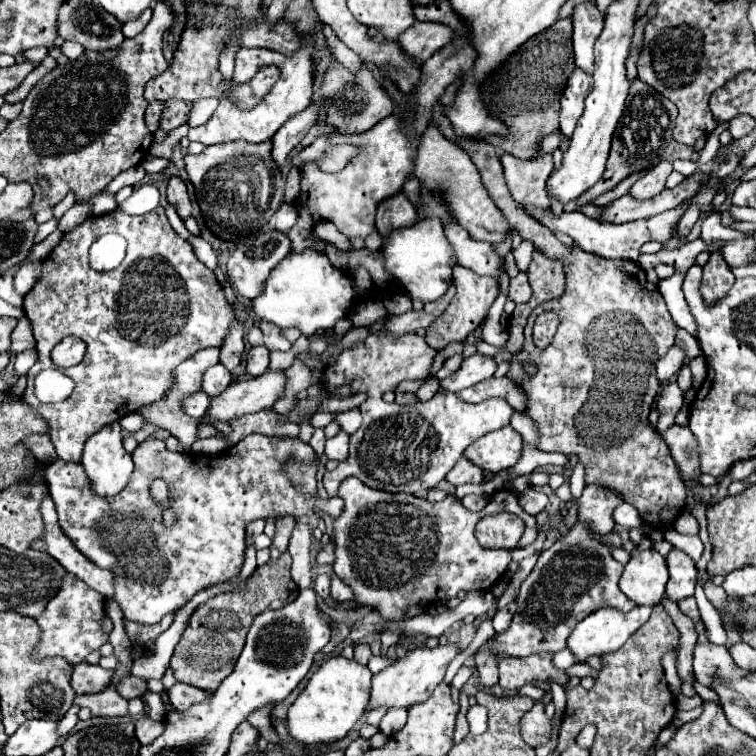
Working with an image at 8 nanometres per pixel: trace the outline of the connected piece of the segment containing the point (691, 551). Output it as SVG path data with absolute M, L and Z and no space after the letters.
M672 530L666 534L665 540L689 555L695 563L701 558L704 551L704 545L699 536L683 535Z

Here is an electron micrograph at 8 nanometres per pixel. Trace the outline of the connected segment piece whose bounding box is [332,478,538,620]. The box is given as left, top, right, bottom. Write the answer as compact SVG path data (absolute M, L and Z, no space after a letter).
M346 478L338 496L346 502L342 514L334 520L334 572L354 592L354 608L372 608L384 620L402 620L412 606L430 606L448 602L458 592L486 592L500 580L512 562L508 550L482 550L474 536L474 526L486 514L510 512L526 522L522 544L536 540L536 518L526 514L516 494L496 492L488 506L476 514L448 494L442 502L428 502L414 494L386 494L370 490L358 478Z

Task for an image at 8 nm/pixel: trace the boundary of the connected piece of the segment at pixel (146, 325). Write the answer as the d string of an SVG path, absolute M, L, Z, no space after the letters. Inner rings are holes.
M162 206L142 216L114 210L102 216L86 218L74 230L62 234L58 246L42 260L40 268L42 274L24 300L24 312L34 328L38 362L28 372L28 388L22 400L26 400L32 410L40 412L42 418L46 418L46 434L54 442L58 456L66 462L82 462L82 446L86 444L86 438L102 430L102 426L118 422L126 414L132 414L164 398L166 392L174 386L174 368L202 348L220 346L234 318L214 272L194 256L190 242L174 232ZM106 232L118 232L124 236L128 240L128 254L120 268L100 274L88 264L88 248ZM64 336L78 336L86 342L86 356L78 366L56 368L50 358L52 348ZM44 368L56 368L74 380L76 388L66 400L58 404L38 402L34 396L34 378Z

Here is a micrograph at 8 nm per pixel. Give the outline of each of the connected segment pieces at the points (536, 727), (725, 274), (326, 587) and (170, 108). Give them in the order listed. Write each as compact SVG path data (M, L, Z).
M538 700L534 704L534 708L528 714L524 714L520 726L522 726L522 738L528 746L536 748L536 746L548 742L548 738L550 738L550 720L544 714L542 700Z
M720 250L712 252L708 264L704 266L704 276L702 276L702 286L700 286L706 306L714 306L714 302L726 296L732 284L734 284L732 268L728 266Z
M322 574L314 580L314 590L318 596L322 598L328 598L330 596L330 576L328 574Z
M168 100L164 116L162 116L162 122L160 122L160 128L166 130L166 132L170 132L170 130L186 124L188 116L190 116L190 110L192 110L192 102Z

